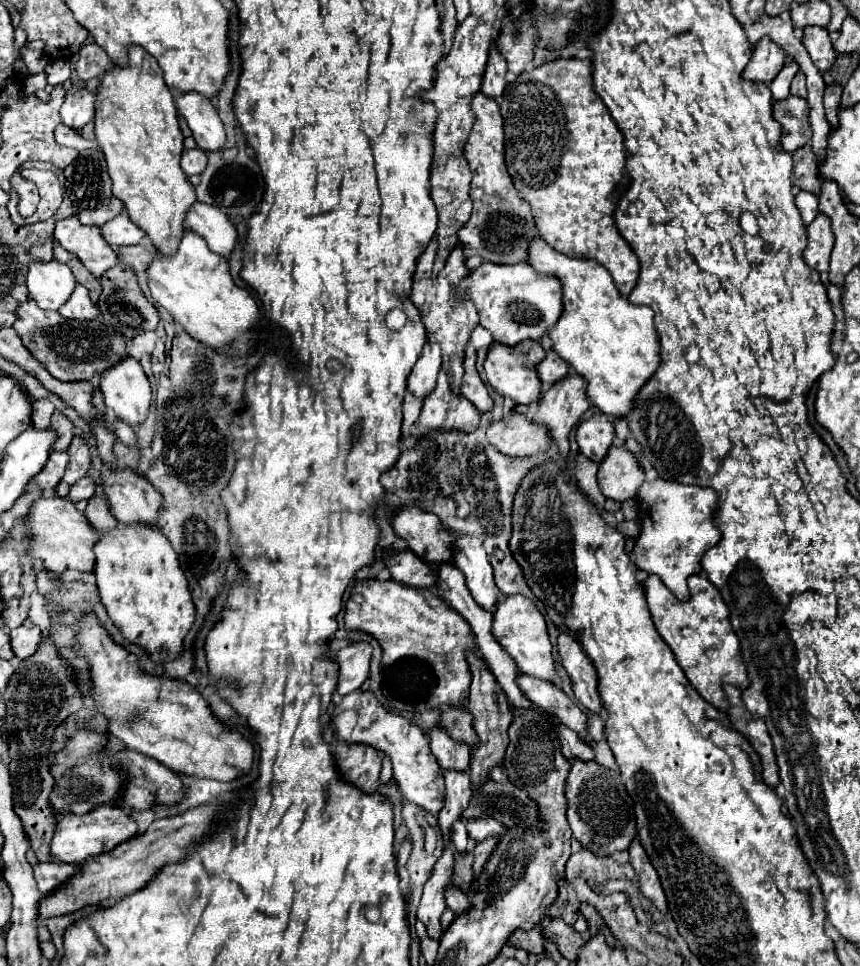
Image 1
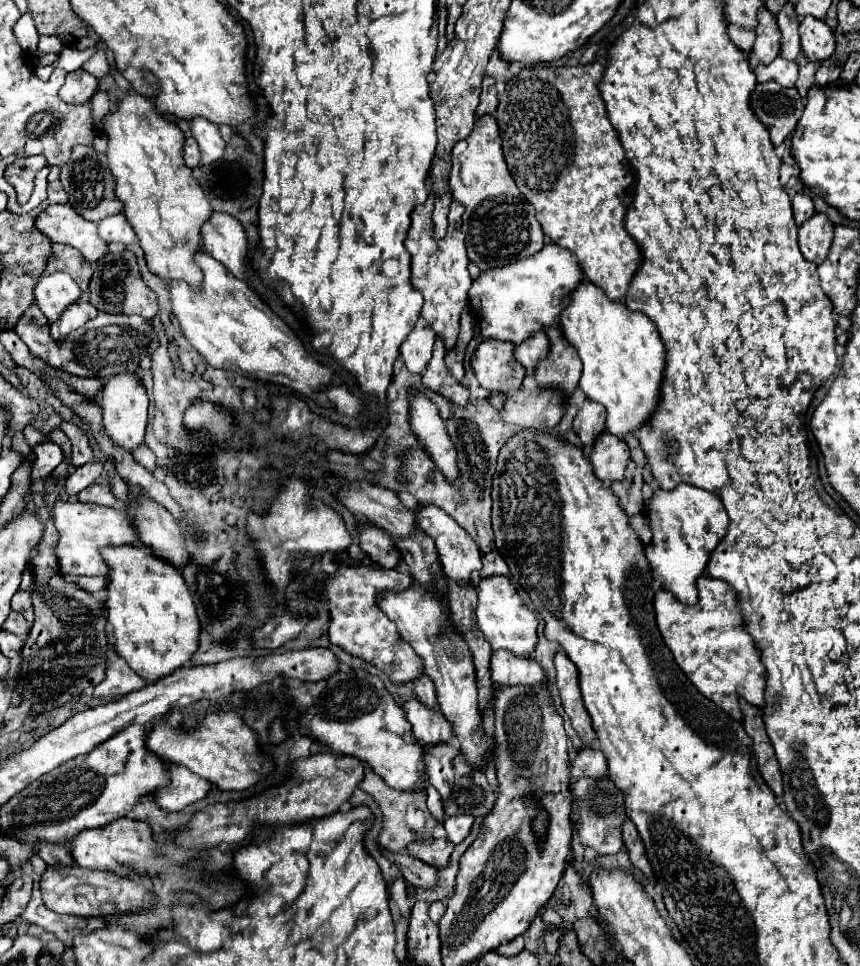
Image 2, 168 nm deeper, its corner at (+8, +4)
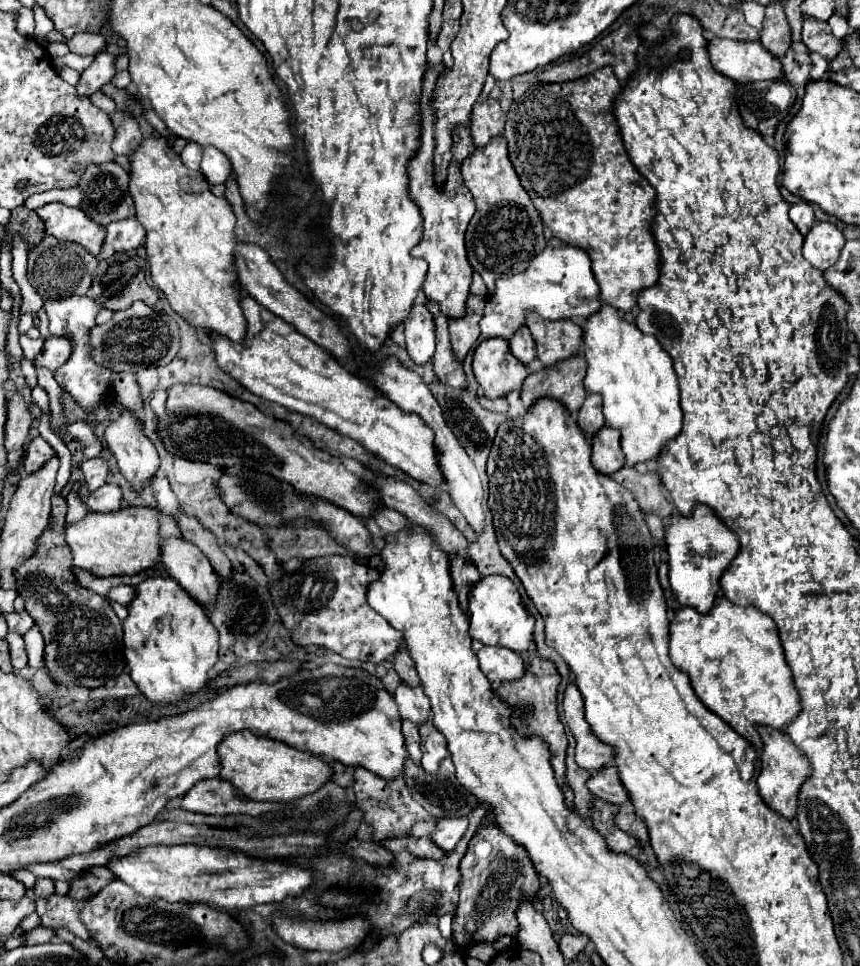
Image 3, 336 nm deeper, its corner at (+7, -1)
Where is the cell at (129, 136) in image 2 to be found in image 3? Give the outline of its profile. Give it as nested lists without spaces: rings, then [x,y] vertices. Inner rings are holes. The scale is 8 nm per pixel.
[[[154,136],[144,138],[140,148],[130,154],[130,194],[136,204],[136,218],[146,228],[144,246],[150,260],[152,282],[166,294],[172,310],[202,334],[222,334],[232,342],[244,342],[248,322],[240,308],[242,288],[234,270],[236,216],[228,200],[214,196],[202,172],[186,168],[180,156],[168,146],[166,138]]]

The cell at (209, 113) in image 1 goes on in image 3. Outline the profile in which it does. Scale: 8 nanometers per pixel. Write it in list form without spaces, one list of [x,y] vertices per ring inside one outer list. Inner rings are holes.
[[[204,148],[204,158],[200,164],[200,172],[208,180],[208,184],[224,184],[232,176],[230,160],[216,148]]]

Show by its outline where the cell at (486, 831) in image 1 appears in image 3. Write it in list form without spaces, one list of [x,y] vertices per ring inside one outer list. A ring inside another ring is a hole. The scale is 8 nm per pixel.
[[[442,818],[436,822],[436,828],[430,838],[438,848],[446,852],[456,846],[466,828],[468,828],[468,818]]]

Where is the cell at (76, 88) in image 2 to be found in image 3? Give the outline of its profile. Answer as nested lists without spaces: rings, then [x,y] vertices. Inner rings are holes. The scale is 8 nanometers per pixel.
[[[96,54],[94,62],[82,72],[82,78],[76,86],[78,94],[90,96],[108,84],[116,74],[116,54]]]

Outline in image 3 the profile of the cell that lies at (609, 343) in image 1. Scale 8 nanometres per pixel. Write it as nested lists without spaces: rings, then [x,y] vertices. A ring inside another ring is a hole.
[[[602,304],[600,312],[584,324],[584,354],[588,360],[584,386],[588,392],[602,394],[606,424],[622,432],[620,446],[626,464],[636,466],[658,458],[666,442],[682,430],[680,390],[670,356],[658,340],[642,334],[636,324],[620,318],[618,310],[608,304]]]

